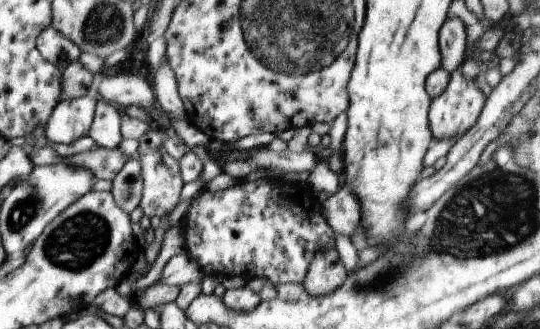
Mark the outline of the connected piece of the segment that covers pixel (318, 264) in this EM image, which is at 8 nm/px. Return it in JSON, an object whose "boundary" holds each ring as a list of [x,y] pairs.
{"boundary":[[[333,247],[330,250],[321,250],[314,256],[303,284],[307,295],[321,297],[339,289],[345,278],[345,268]]]}

